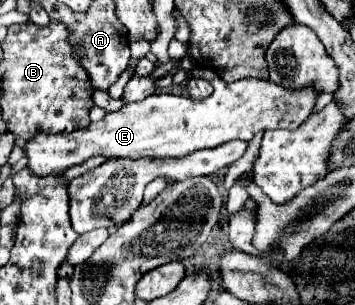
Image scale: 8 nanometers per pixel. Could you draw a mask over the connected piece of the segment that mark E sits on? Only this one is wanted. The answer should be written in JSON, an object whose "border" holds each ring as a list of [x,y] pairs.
{"border":[[[202,69],[200,77],[208,77],[210,85],[214,87],[214,93],[208,99],[202,101],[192,101],[190,97],[184,95],[170,95],[170,93],[156,93],[146,97],[140,103],[128,103],[116,113],[108,113],[102,121],[90,123],[84,129],[76,129],[70,135],[44,135],[38,133],[32,141],[28,141],[26,147],[26,157],[28,157],[28,167],[32,173],[46,177],[58,171],[66,171],[74,165],[80,165],[82,161],[104,155],[104,157],[128,157],[128,159],[140,159],[140,157],[186,157],[198,149],[208,149],[208,147],[218,147],[222,143],[228,143],[232,139],[242,139],[250,141],[256,133],[268,131],[268,129],[296,129],[300,123],[308,119],[312,113],[314,101],[318,93],[312,87],[306,87],[302,91],[292,91],[282,85],[274,85],[270,81],[260,81],[260,79],[240,79],[234,83],[224,83],[214,71]]]}

